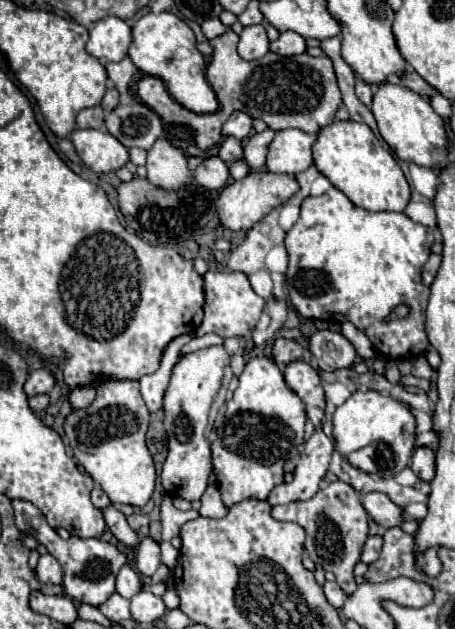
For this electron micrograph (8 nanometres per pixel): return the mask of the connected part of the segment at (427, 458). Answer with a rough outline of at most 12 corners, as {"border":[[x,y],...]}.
{"border":[[415,447],[411,469],[423,481],[435,477],[435,453]]}

